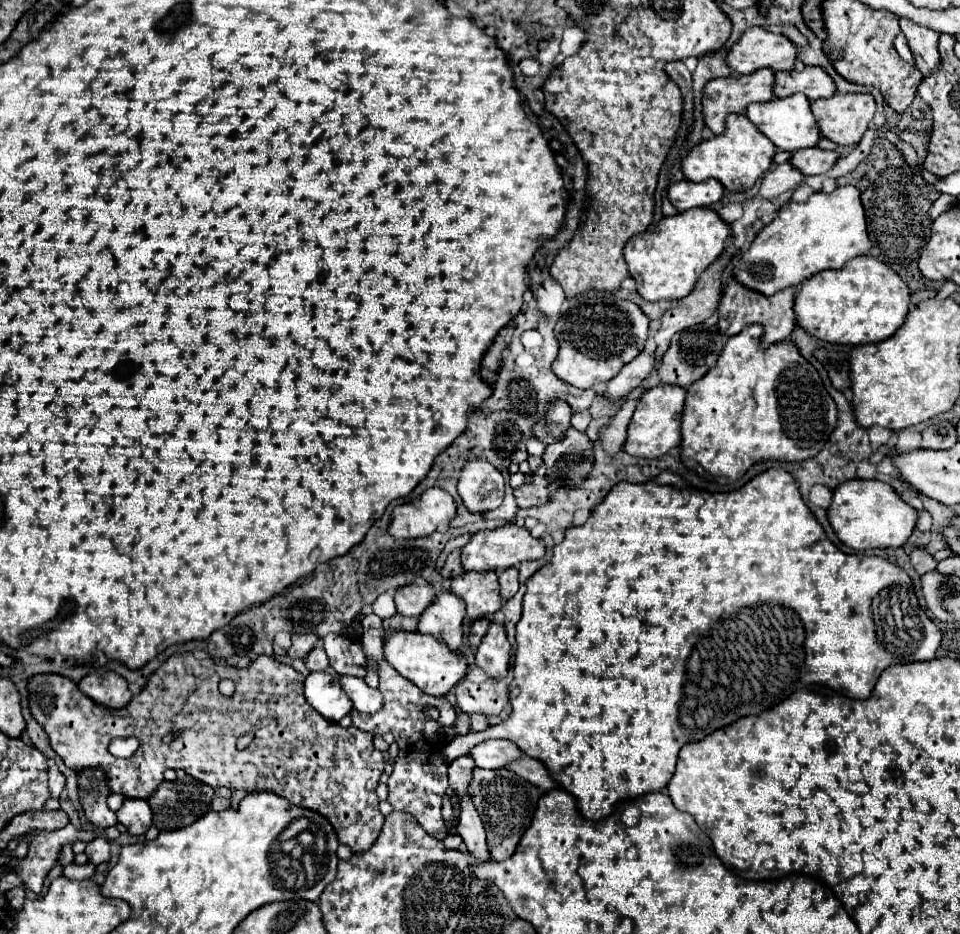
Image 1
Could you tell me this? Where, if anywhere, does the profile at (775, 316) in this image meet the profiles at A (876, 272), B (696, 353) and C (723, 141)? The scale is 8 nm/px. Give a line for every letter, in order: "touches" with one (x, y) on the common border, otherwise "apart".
A: touches (792, 307)
B: touches (721, 332)
C: apart

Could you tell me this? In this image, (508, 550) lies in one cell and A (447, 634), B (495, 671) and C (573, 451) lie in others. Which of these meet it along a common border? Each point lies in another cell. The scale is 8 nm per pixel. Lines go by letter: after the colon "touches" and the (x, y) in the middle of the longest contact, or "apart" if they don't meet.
A: apart
B: apart
C: apart

